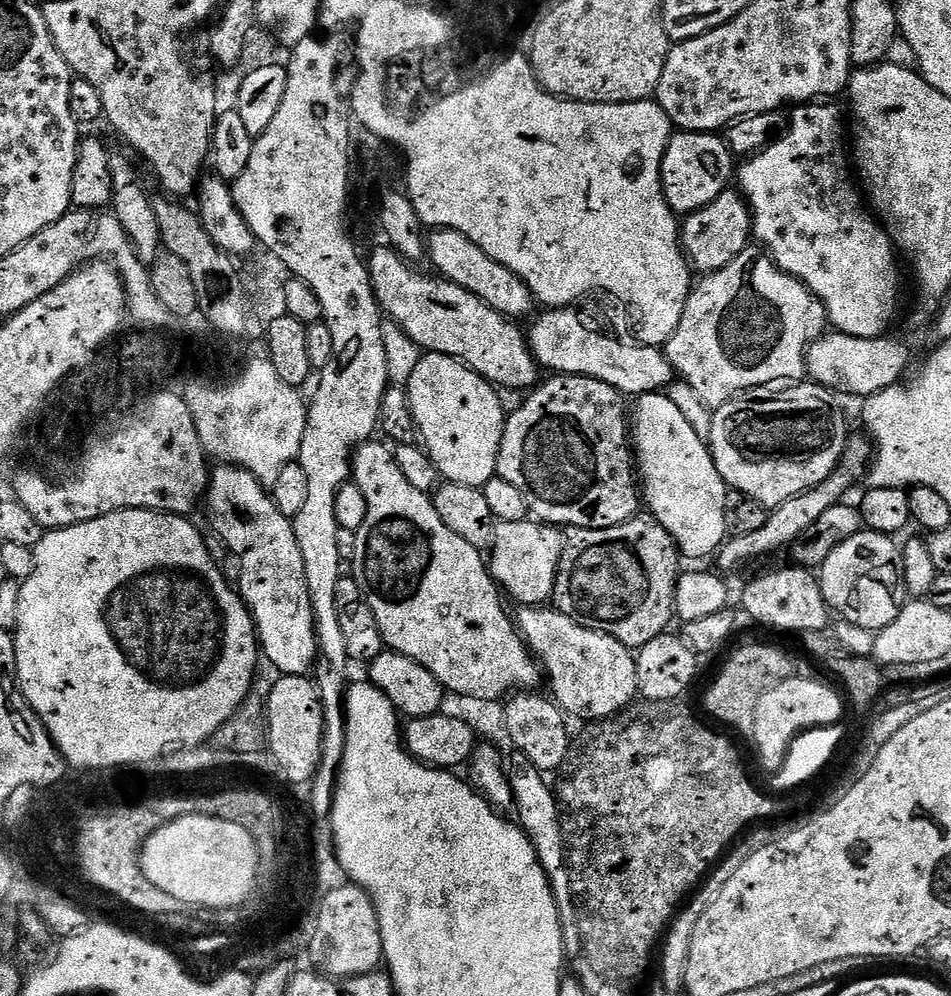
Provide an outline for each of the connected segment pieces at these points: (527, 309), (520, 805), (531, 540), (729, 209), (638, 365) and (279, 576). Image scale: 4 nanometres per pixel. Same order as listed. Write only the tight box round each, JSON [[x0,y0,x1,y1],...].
[[426,228,534,322],[505,752,572,908],[490,518,565,606],[680,188,751,274],[527,308,673,398],[206,463,316,673]]

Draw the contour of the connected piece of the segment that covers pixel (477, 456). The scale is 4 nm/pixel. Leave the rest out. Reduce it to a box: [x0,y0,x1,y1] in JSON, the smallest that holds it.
[406,352,506,489]

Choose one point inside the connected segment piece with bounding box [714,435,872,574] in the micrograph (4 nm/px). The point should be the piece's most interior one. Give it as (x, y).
(785, 524)

